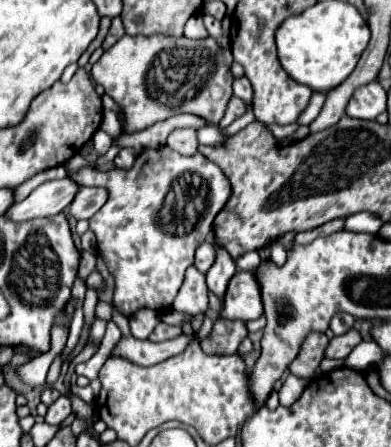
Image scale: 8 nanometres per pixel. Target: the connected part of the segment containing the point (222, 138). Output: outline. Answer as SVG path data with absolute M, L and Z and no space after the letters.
M208 125L208 127L198 129L198 141L200 141L200 145L206 145L206 147L222 147L228 139L230 137L224 135L218 125Z

